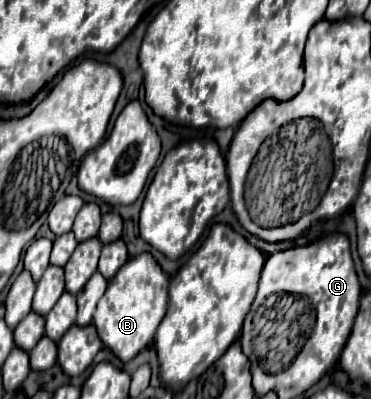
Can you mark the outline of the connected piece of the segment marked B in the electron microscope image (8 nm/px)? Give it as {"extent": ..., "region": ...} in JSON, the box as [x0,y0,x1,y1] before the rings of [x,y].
{"extent":[94,253,168,363],"region":[[[142,253],[126,261],[122,269],[110,279],[106,293],[98,301],[94,313],[94,327],[106,347],[110,347],[124,363],[154,341],[154,333],[166,315],[168,305],[168,277],[150,253]]]}

